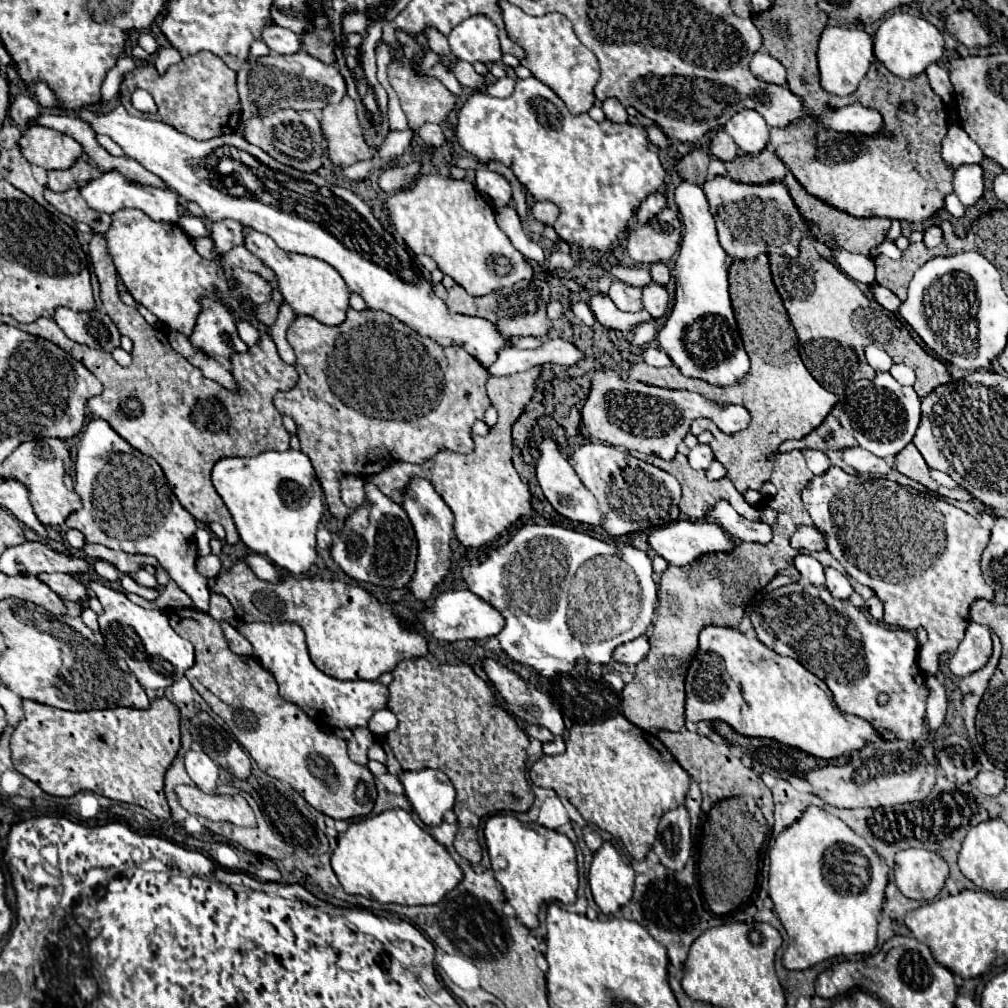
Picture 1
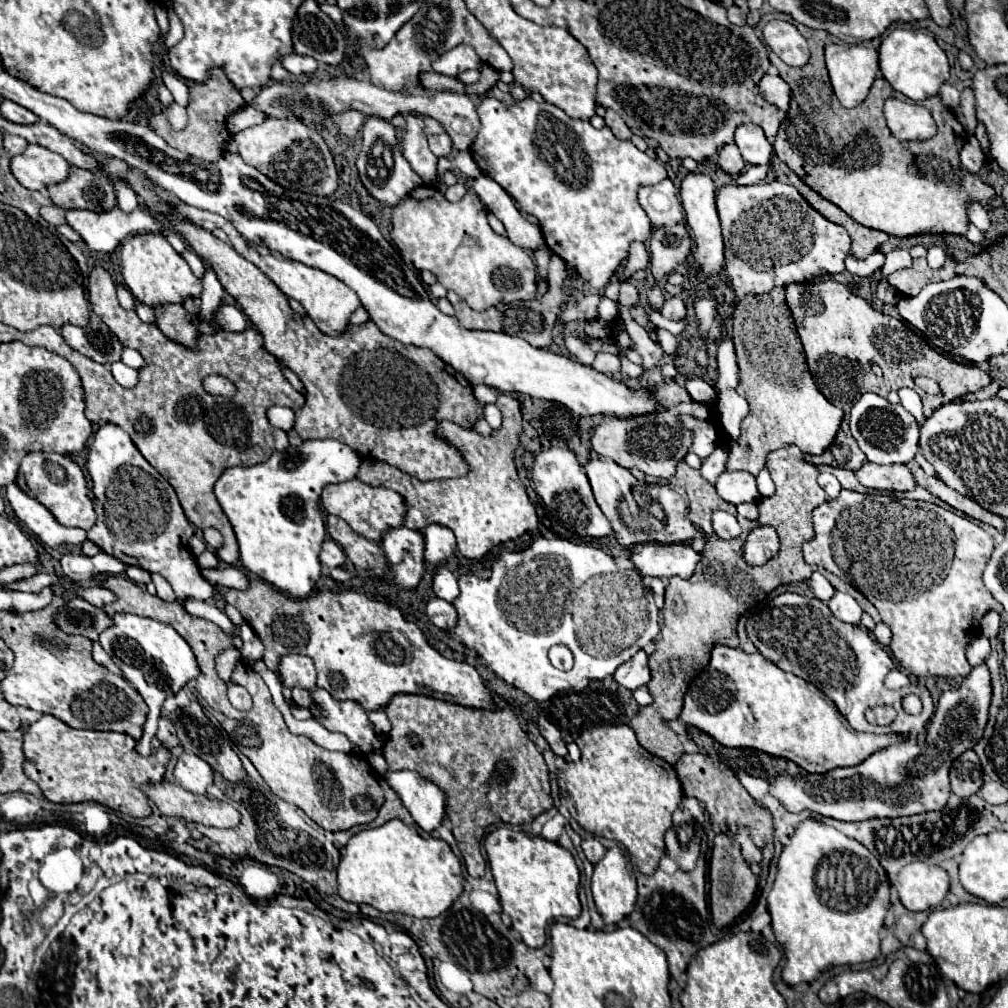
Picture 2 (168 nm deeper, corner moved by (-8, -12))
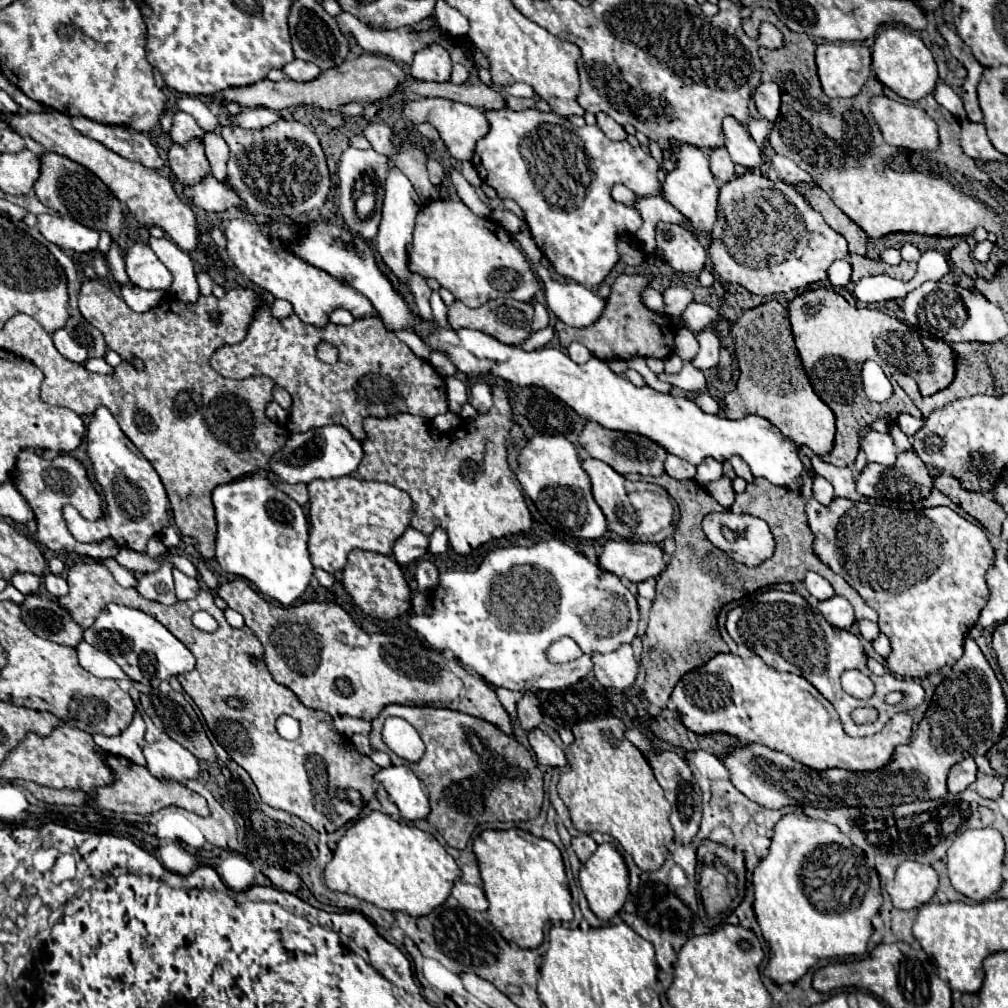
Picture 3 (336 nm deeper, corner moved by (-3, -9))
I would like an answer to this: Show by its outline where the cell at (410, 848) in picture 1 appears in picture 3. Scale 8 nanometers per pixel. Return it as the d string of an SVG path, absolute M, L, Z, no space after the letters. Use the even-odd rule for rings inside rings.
M372 811L370 815L358 819L346 831L346 835L338 841L332 861L324 869L324 881L332 891L348 893L362 901L374 903L380 909L402 911L412 917L428 915L432 909L440 907L452 891L452 879L460 879L460 875L462 871L456 865L456 861L430 833L424 833L408 823L398 823L380 811Z

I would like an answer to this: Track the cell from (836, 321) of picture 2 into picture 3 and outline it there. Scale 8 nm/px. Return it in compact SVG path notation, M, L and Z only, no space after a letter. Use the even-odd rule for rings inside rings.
M832 287L806 291L804 295L794 297L788 305L788 317L806 375L816 395L834 411L836 417L834 449L824 457L824 461L832 465L853 466L856 453L860 449L858 431L864 425L882 417L890 417L892 421L896 421L898 413L910 413L912 417L920 417L920 411L900 387L894 387L894 395L890 401L872 403L862 389L862 375L858 387L858 371L862 371L864 361L876 361L888 377L896 371L914 377L924 397L938 393L940 389L946 389L952 383L956 361L952 349L944 341L924 337L916 329L904 325L896 317L886 315L882 311L868 307L852 307Z

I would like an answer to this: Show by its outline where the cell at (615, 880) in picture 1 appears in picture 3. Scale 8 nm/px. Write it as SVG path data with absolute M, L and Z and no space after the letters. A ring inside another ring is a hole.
M610 843L598 845L596 853L580 869L578 879L580 879L580 887L586 895L586 901L598 919L608 921L614 915L618 915L618 911L622 909L622 905L628 897L628 869L626 869L622 855L616 851L614 845L610 845Z

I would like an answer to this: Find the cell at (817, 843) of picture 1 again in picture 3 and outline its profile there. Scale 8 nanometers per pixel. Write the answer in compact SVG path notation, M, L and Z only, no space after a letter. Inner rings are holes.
M800 811L774 825L768 855L752 873L754 913L770 947L764 975L774 983L798 981L818 959L866 953L872 917L882 907L878 873L866 865L864 851L836 825L814 821Z

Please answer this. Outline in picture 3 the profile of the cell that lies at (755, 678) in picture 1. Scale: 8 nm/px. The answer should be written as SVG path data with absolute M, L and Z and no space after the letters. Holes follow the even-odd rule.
M726 653L716 655L700 669L688 671L674 687L672 701L682 715L682 721L688 729L694 733L714 733L722 731L732 737L738 737L748 743L760 743L774 751L790 755L794 761L824 771L830 767L840 767L848 771L878 771L886 767L892 761L892 755L898 745L906 745L910 741L912 733L912 717L908 713L896 713L880 733L872 737L850 737L842 729L842 723L838 719L836 709L816 691L812 683L808 683L804 677L798 677L794 673L780 673L772 667L768 667L758 655L750 655L748 659L742 659L738 655Z

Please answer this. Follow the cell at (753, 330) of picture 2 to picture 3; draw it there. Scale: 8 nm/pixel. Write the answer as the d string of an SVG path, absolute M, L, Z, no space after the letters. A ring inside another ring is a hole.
M766 301L760 307L744 311L732 329L736 341L736 357L740 379L736 391L724 397L724 415L740 419L746 415L760 415L776 425L792 441L800 441L816 455L828 455L834 447L834 413L814 393L794 345L788 323L788 313L778 301Z

